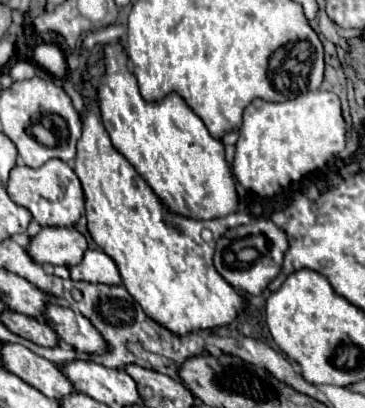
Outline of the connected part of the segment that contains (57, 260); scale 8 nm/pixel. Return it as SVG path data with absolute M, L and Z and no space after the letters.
M42 228L28 248L34 262L68 268L80 264L86 250L86 236L76 228Z

